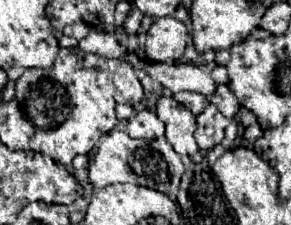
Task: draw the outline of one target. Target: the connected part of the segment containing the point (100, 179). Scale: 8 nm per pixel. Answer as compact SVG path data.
M114 128L112 132L100 138L96 154L88 166L88 178L96 190L122 182L122 184L146 186L160 194L170 194L170 176L172 176L172 194L174 194L178 190L182 174L184 174L184 164L180 162L178 154L170 148L166 138L132 140L120 128Z

